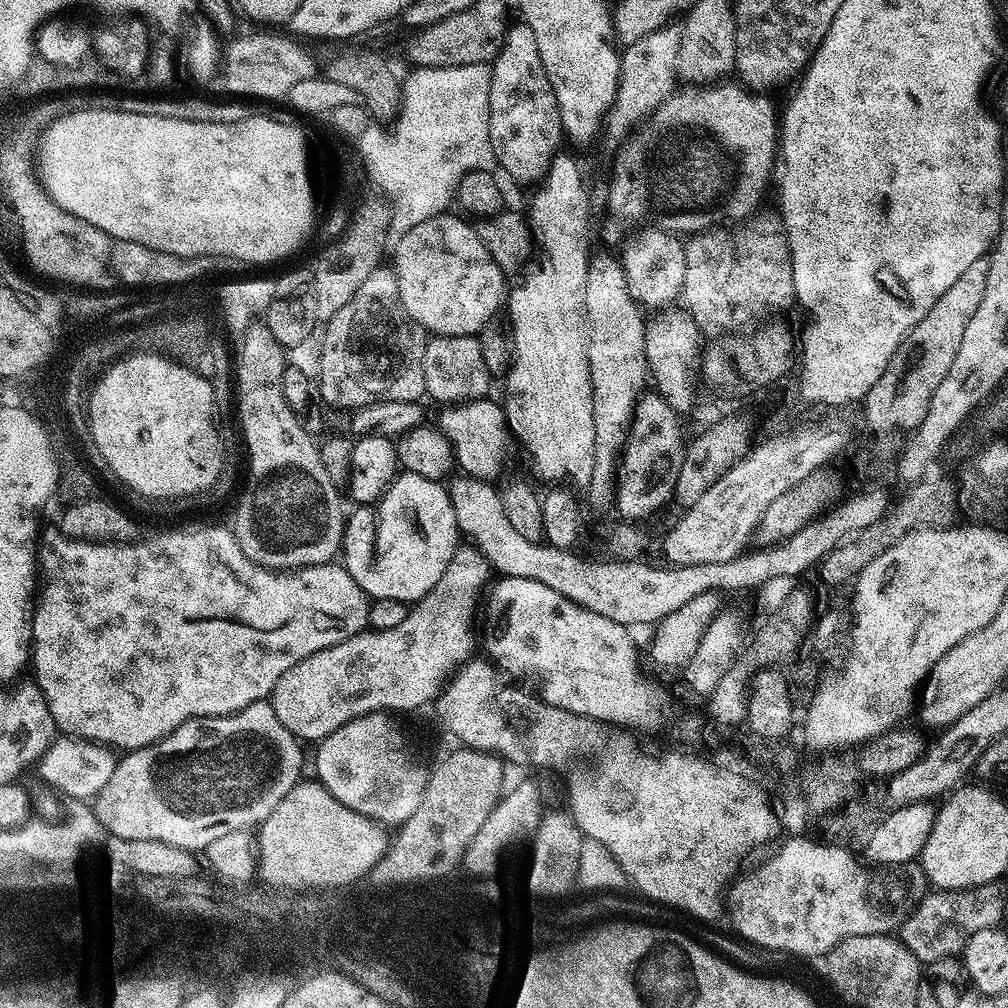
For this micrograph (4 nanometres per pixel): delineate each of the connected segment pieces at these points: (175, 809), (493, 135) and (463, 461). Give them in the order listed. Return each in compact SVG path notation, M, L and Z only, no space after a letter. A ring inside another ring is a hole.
M267 699L254 702L243 708L241 712L233 712L231 716L199 716L182 722L182 726L178 726L169 736L164 736L157 744L121 755L114 774L110 774L110 782L106 782L100 795L95 797L94 811L103 825L103 831L118 838L150 839L176 848L203 850L208 843L221 838L224 834L255 829L270 814L270 810L274 810L274 806L278 806L278 802L286 798L288 791L301 779L300 767L304 764L304 756L300 753L300 748L302 748L301 741L297 740L294 734L290 734L290 730L286 730L282 722L278 722L278 714L274 714L272 705Z
M523 22L509 23L508 33L504 35L504 44L500 53L491 61L492 77L490 78L489 128L490 141L494 150L497 165L508 176L528 184L531 180L543 181L548 175L548 167L561 151L560 139L566 133L562 126L562 118L558 110L558 98L554 98L554 86L550 86L550 78L546 74L546 66L542 66L542 54L538 54L538 42L534 39L534 30Z
M485 398L470 400L467 404L444 406L439 411L438 429L448 440L455 463L458 468L460 466L459 471L475 480L495 481L504 458L504 439L510 436L503 407L497 401L495 404L492 398Z

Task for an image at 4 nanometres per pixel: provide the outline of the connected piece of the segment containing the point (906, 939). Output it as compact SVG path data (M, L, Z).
M985 886L979 890L962 892L929 891L914 911L901 922L898 938L920 960L921 965L931 966L940 960L959 957L966 942L978 934L978 930L1001 927L1004 916L1004 900L1000 897L999 887Z

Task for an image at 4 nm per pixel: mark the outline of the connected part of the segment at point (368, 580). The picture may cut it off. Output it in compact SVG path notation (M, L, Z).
M401 471L392 481L392 485L384 491L375 507L360 506L355 510L357 512L347 517L344 526L342 563L350 578L358 582L360 589L369 598L394 598L415 602L422 599L430 590L434 590L434 586L438 586L438 578L446 574L446 566L450 566L462 540L461 530L454 518L454 508L448 498L447 487L441 481Z

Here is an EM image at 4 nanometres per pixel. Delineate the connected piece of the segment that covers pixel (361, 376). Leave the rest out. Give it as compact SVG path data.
M379 266L370 274L370 278L366 278L366 282L362 282L362 286L358 286L358 290L354 294L354 298L350 298L350 302L346 302L346 306L342 306L342 310L331 313L327 317L328 325L324 328L324 341L320 344L320 384L318 380L318 396L325 400L328 404L333 404L336 408L348 408L347 410L355 410L366 407L367 404L382 403L384 400L411 400L419 401L425 395L424 387L426 386L426 346L430 339L429 333L418 323L413 316L406 310L406 306L400 297L398 286L398 278L396 277L395 267Z

